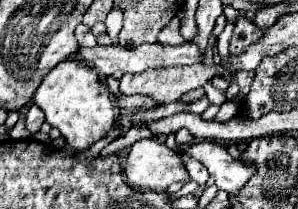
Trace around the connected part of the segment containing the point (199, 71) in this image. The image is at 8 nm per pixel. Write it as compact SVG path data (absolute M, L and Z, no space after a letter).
M192 65L176 69L146 69L142 73L126 73L120 79L120 91L124 95L144 95L158 103L178 101L184 93L204 87L214 75L222 75L222 65Z

